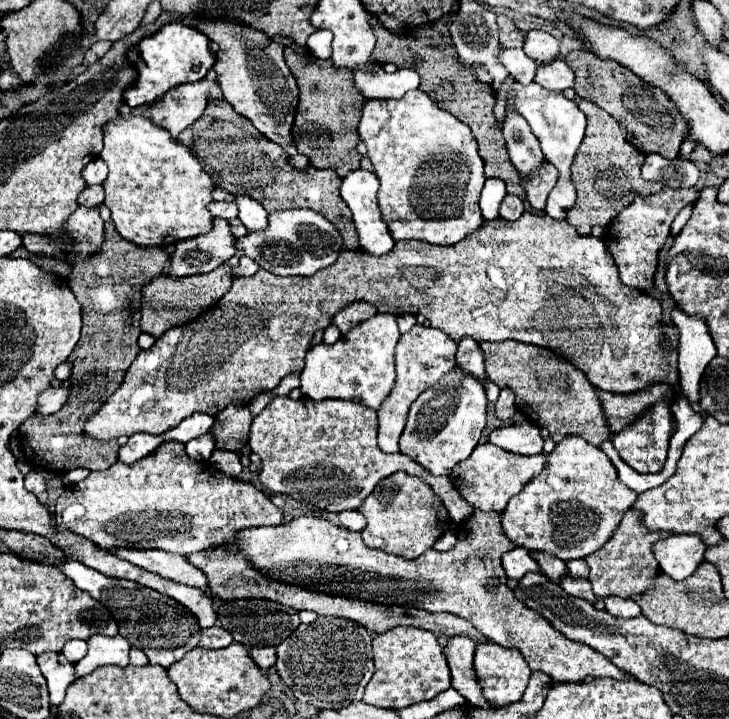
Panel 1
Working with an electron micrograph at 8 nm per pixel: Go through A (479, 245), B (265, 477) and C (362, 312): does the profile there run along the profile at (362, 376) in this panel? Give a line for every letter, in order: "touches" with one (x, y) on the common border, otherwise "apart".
A: touches (306, 355)
B: touches (341, 398)
C: touches (359, 324)

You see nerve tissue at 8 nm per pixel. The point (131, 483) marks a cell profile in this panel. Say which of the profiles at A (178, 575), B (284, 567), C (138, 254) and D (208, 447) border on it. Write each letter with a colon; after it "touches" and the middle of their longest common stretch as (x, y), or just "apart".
A: touches (149, 548)
B: touches (249, 528)
C: touches (105, 468)
D: touches (192, 458)

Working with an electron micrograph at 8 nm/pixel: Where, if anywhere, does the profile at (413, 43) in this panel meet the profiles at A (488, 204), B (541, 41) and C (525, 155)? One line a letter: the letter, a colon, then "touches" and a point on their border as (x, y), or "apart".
A: touches (501, 179)
B: apart
C: touches (508, 155)

